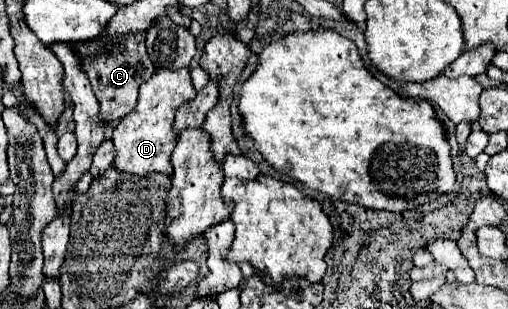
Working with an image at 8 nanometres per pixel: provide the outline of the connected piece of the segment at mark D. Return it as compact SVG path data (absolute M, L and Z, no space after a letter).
M159 69L153 73L153 77L141 85L137 107L123 117L117 127L113 127L111 141L115 145L115 163L113 167L123 173L147 177L151 173L173 173L171 165L171 153L175 149L177 137L173 133L173 119L175 111L185 105L187 101L193 101L195 87L191 83L189 69Z

